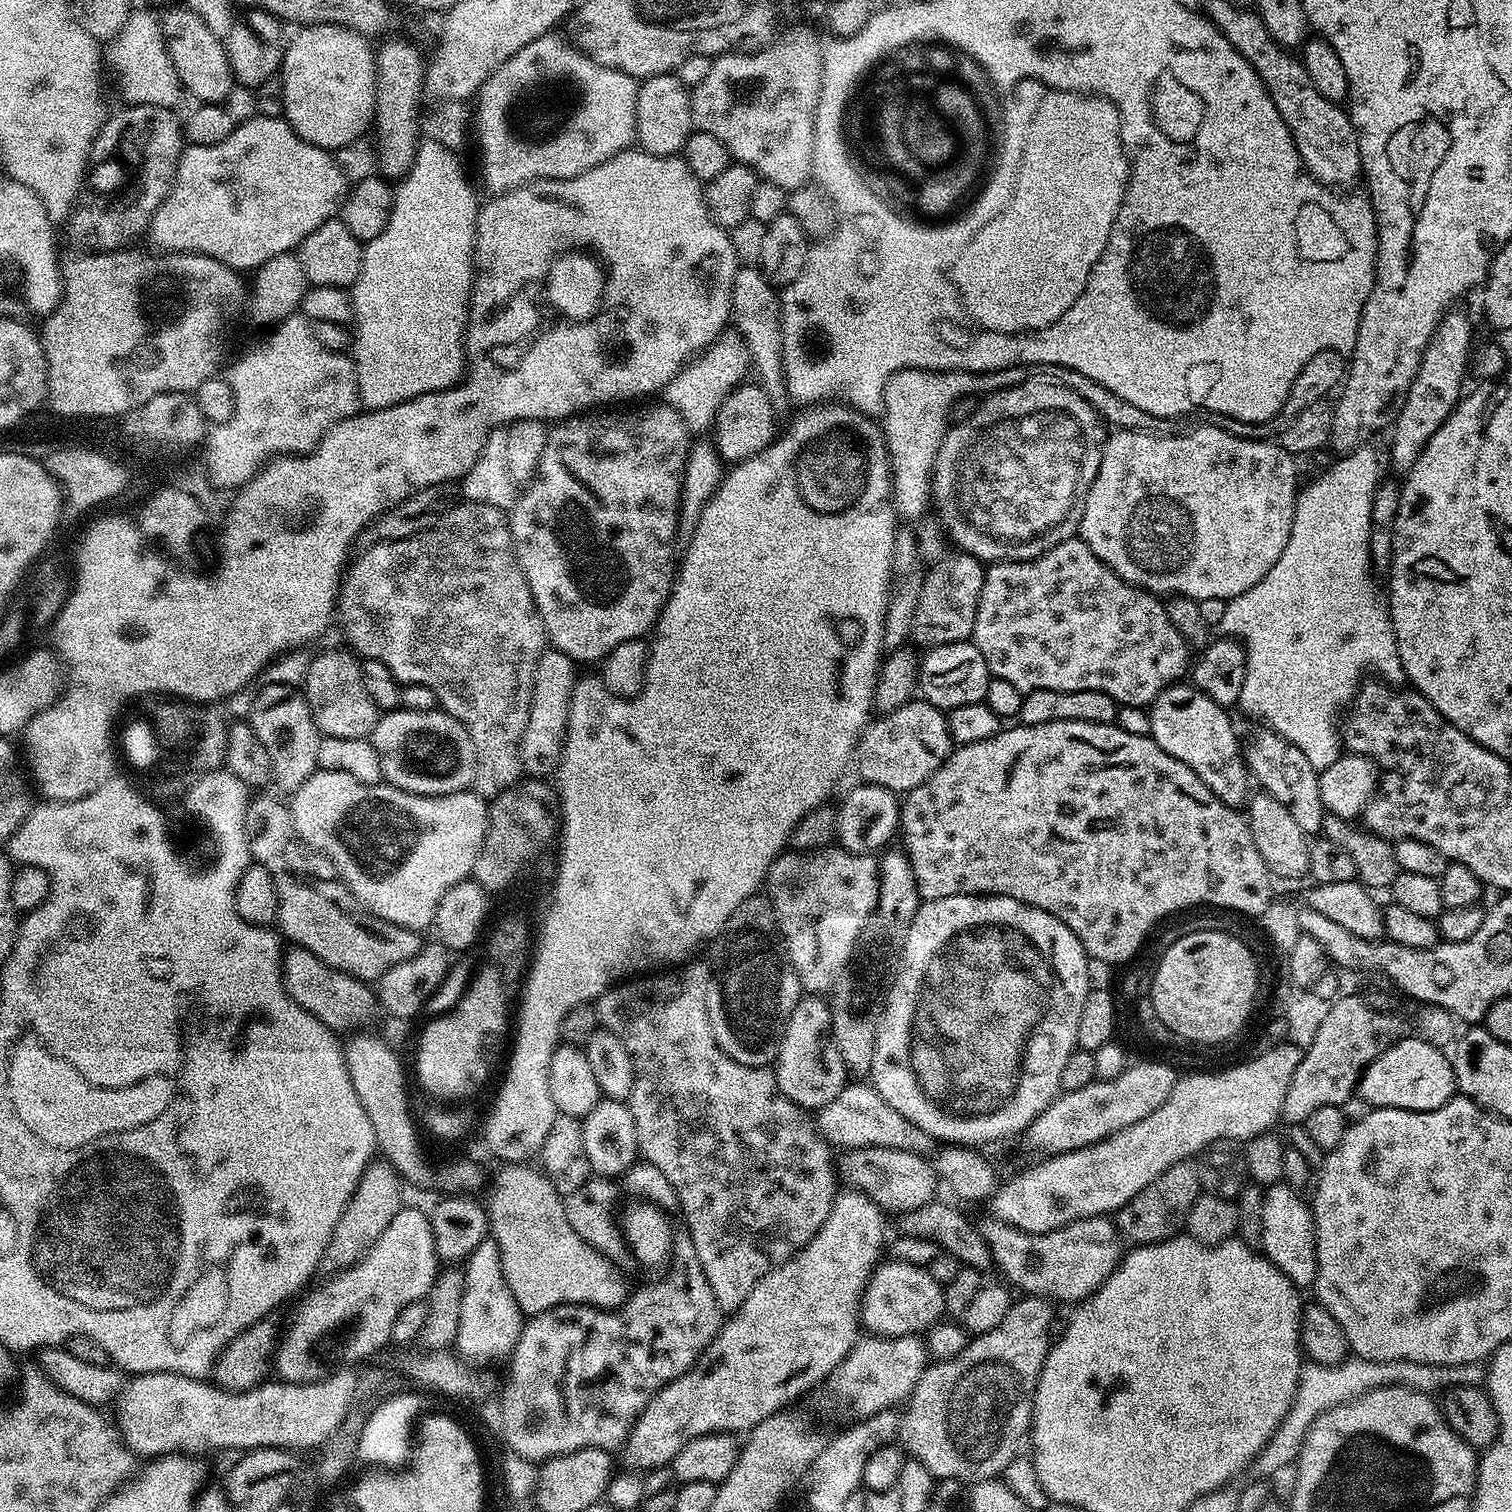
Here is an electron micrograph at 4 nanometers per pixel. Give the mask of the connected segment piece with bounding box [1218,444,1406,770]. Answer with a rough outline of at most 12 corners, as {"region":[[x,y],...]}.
{"region":[[1364,444],[1297,493],[1281,557],[1228,601],[1238,705],[1341,756],[1365,677],[1406,680],[1369,558]]}

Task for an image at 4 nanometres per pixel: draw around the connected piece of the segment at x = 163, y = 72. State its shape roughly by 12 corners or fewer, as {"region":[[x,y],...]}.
{"region":[[132,11],[112,37],[125,105],[172,110],[182,85],[160,16]]}

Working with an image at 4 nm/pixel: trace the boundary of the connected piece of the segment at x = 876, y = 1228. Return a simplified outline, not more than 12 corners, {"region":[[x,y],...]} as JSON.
{"region":[[845,1187],[826,1222],[659,1388],[632,1470],[747,1434],[861,1335],[885,1213]]}

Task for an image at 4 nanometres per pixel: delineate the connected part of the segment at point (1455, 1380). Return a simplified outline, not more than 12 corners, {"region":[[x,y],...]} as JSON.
{"region":[[1352,1356],[1305,1363],[1294,1402],[1250,1472],[1268,1480],[1300,1457],[1334,1406],[1379,1388],[1443,1393],[1486,1380],[1483,1363],[1442,1366]]}

